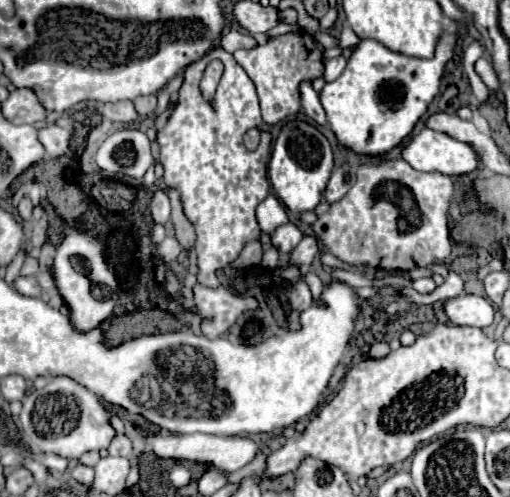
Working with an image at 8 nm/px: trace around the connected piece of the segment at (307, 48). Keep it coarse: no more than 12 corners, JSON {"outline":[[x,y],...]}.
{"outline":[[309,33],[233,57],[255,83],[263,121],[301,109],[299,83],[323,75]]}

